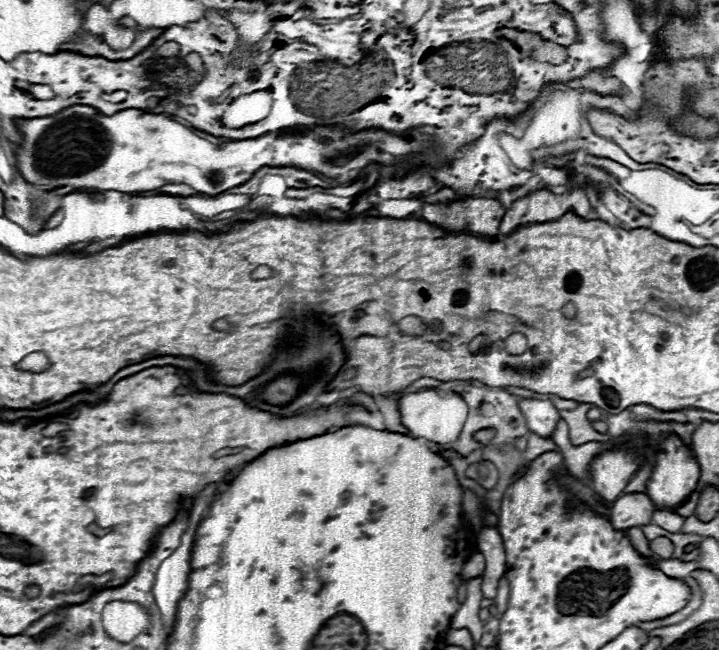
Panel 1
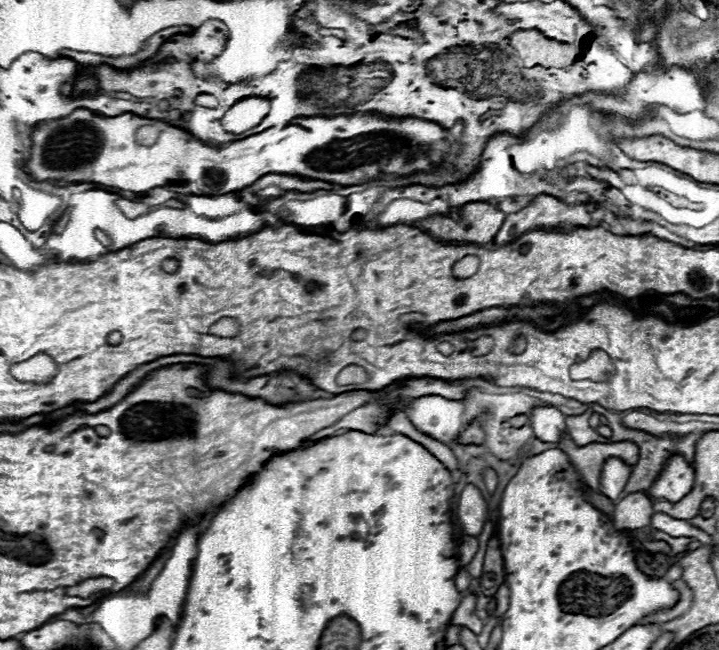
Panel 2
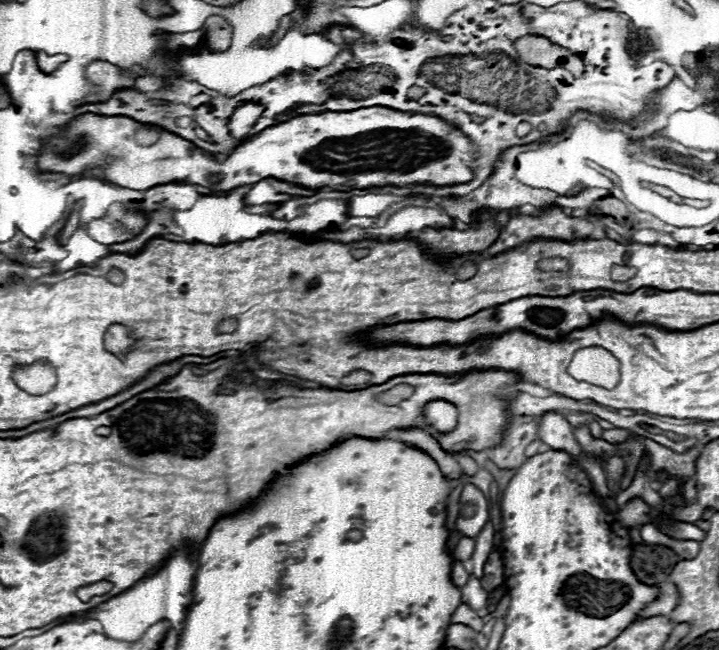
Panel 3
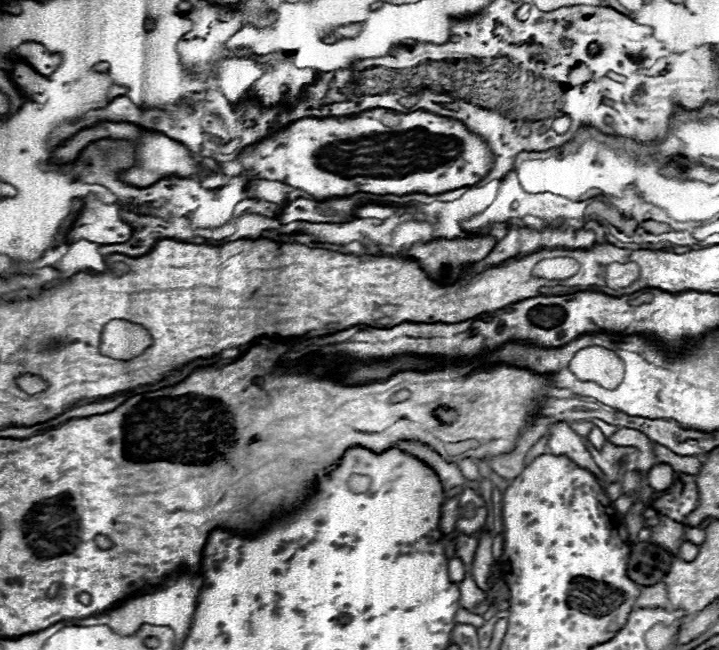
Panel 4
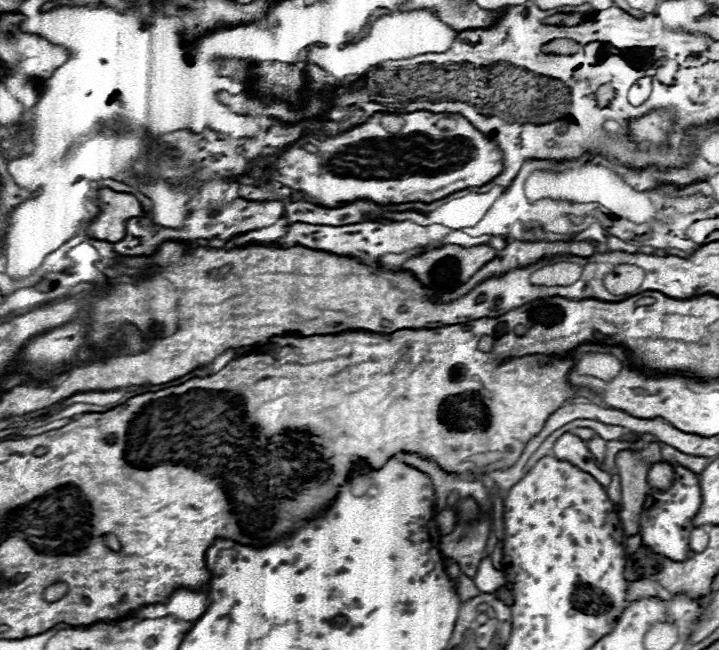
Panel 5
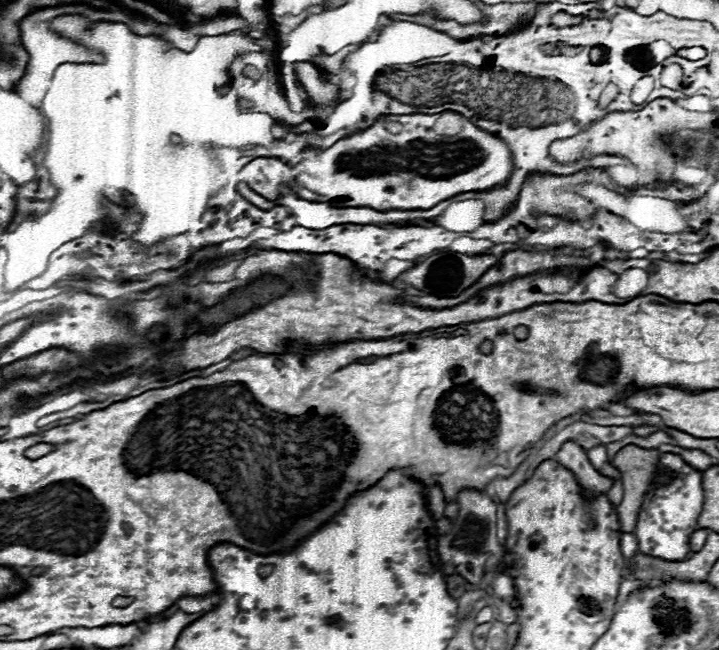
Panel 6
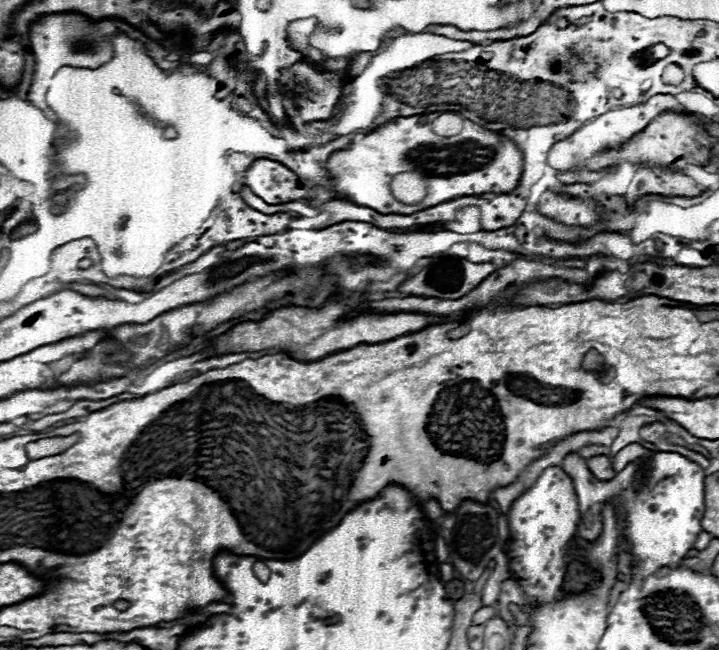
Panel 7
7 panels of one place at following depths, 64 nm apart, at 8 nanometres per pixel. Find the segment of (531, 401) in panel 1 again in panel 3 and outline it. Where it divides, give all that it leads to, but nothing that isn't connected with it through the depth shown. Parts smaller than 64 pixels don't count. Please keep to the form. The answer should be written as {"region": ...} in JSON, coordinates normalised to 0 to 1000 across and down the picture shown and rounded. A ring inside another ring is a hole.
{"region":[[[762,634],[762,637],[754,640],[751,677],[759,680],[768,692],[790,695],[796,705],[809,705],[812,702],[812,692],[807,689],[804,677],[798,674],[796,655],[779,637]]]}

